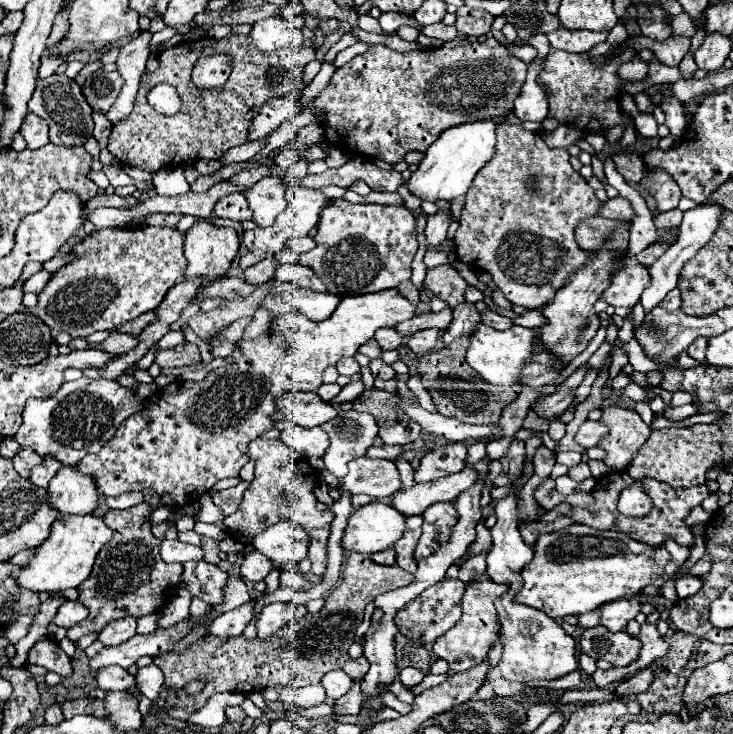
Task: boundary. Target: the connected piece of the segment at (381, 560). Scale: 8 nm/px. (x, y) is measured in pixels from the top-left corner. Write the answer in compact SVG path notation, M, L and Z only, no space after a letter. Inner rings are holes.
M387 548L387 550L375 552L375 554L371 556L371 560L373 560L373 562L377 562L377 564L393 566L393 564L395 564L395 552L393 552L393 548Z

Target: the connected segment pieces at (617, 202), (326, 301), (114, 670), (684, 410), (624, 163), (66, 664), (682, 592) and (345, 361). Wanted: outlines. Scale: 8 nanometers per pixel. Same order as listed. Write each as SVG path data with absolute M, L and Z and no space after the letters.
M615 196L615 198L607 200L603 204L603 208L601 208L601 216L619 218L619 220L625 220L625 222L633 222L635 220L635 213L631 203L621 196Z
M274 279L271 283L270 294L287 300L287 304L293 304L295 310L299 310L303 316L307 316L313 322L327 320L335 312L341 300L329 292L313 292L309 288L297 288L291 286L289 282L284 283Z
M109 666L109 668L103 668L97 676L95 676L99 688L103 688L105 692L111 692L111 690L127 690L127 688L133 688L137 684L135 676L129 674L125 668L121 666Z
M697 402L679 406L679 408L665 408L665 418L669 418L669 420L681 420L681 418L687 418L687 416L697 414L699 408L701 408L701 404L697 404Z
M633 150L619 152L617 156L613 156L613 162L617 166L617 172L625 178L625 182L629 182L629 184L641 182L645 166L643 166L643 160Z
M43 636L41 640L37 640L33 644L33 648L29 650L29 664L37 664L47 668L49 672L57 672L63 678L71 676L71 660L69 656L61 650L61 646L51 640L49 636Z
M685 576L685 578L679 578L675 582L675 590L677 590L677 598L687 598L687 596L693 596L695 592L699 592L701 588L701 580L697 576Z
M341 358L337 362L337 370L339 370L339 374L353 376L353 374L357 374L361 370L361 366L355 362L355 358Z

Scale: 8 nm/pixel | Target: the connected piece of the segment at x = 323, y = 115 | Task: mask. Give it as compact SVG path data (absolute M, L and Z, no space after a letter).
M457 38L435 50L415 50L405 54L375 44L365 54L359 54L345 66L337 68L329 86L315 98L315 118L325 126L327 142L337 148L395 164L403 160L409 150L425 152L425 148L429 148L429 144L433 144L433 140L453 124L483 118L497 118L503 122L523 84L525 62L513 58L495 38L487 38L485 42Z

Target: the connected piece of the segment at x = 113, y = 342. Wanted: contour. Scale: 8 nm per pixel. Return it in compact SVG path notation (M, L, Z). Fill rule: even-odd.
M111 332L109 338L103 342L101 350L113 352L113 354L125 354L133 350L139 344L139 334L121 334L121 332Z

